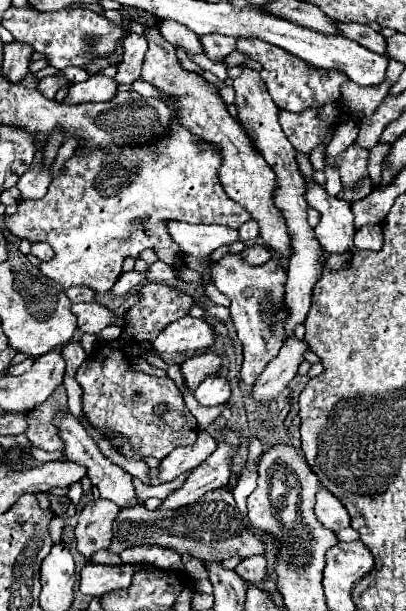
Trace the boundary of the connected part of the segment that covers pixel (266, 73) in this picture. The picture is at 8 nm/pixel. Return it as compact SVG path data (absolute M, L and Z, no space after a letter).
M237 38L237 52L243 52L247 58L261 62L261 78L279 110L303 112L307 108L319 108L323 104L341 102L341 86L349 82L339 70L323 70L311 64L305 64L301 58L287 54L285 50L261 42L259 38Z

